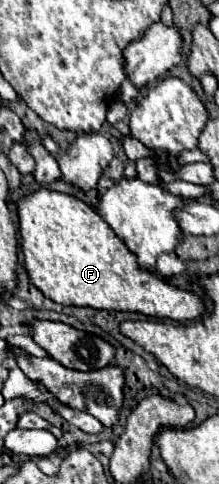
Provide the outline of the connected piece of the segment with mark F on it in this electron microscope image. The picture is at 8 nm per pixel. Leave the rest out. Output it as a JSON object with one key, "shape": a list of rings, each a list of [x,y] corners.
{"shape":[[[35,190],[17,202],[19,212],[19,232],[23,238],[23,258],[25,270],[31,284],[61,306],[89,306],[95,310],[109,312],[139,312],[151,318],[169,318],[169,320],[193,320],[203,312],[201,300],[187,290],[177,290],[161,278],[155,278],[147,270],[139,270],[137,258],[125,248],[125,244],[113,234],[113,230],[101,220],[101,216],[87,206],[85,202],[53,192],[53,190]]]}

